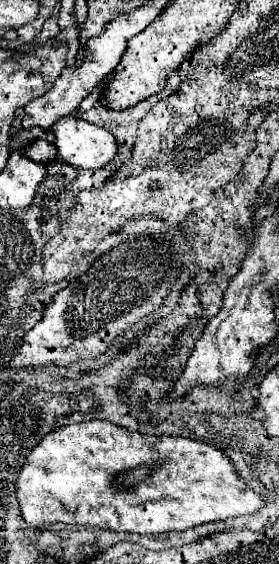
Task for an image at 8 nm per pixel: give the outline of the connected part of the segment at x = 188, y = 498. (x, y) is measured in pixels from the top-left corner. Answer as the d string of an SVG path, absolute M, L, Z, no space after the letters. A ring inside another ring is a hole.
M90 420L68 424L50 432L28 456L16 484L16 496L22 508L22 518L32 528L46 528L54 522L98 526L116 532L158 534L186 530L206 522L228 520L240 514L252 514L262 508L262 498L252 492L236 474L232 460L218 448L176 436L144 436L130 432L112 422ZM150 466L148 478L134 486L120 486L118 478L128 470Z

